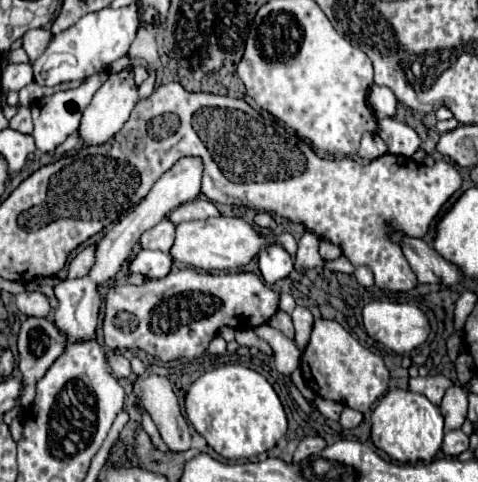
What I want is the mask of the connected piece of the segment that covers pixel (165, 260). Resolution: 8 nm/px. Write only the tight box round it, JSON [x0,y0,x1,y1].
[129,251,173,279]

